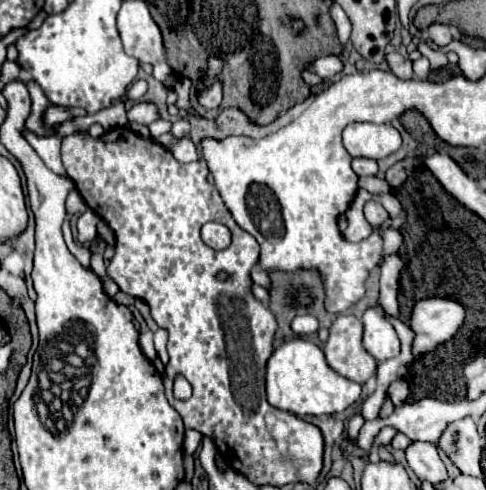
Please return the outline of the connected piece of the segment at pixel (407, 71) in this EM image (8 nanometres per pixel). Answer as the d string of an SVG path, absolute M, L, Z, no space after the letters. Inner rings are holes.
M396 51L388 53L388 55L386 55L386 63L388 63L390 71L392 71L396 77L400 77L400 79L410 79L410 77L414 77L414 73L412 73L412 61L406 59L406 57L402 57L400 53L396 53Z

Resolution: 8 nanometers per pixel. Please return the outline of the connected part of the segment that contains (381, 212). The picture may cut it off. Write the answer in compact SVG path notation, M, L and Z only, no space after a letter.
M368 201L368 203L364 205L364 217L366 217L366 221L372 225L372 229L378 229L378 227L388 219L388 211L386 211L380 203Z

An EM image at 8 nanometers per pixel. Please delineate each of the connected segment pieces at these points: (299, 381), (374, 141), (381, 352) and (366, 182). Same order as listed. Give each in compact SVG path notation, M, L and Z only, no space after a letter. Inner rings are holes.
M290 339L274 349L266 363L266 395L276 409L294 415L332 415L342 413L360 399L360 383L338 375L324 359L318 345L308 339Z
M350 123L344 127L342 141L352 157L370 157L370 159L388 157L402 143L400 133L388 123L382 125Z
M378 301L364 311L362 323L364 323L364 349L376 361L392 359L400 351L400 343L396 343L398 335L392 323L386 319L386 313Z
M362 177L360 187L370 191L372 195L380 195L380 193L390 191L390 185L386 183L386 179L378 179L378 177Z

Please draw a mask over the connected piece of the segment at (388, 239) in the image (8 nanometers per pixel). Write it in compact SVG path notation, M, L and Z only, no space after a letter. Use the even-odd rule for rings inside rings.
M386 227L386 229L380 231L380 235L384 239L384 255L398 251L398 247L402 245L402 233L400 233L400 229Z

